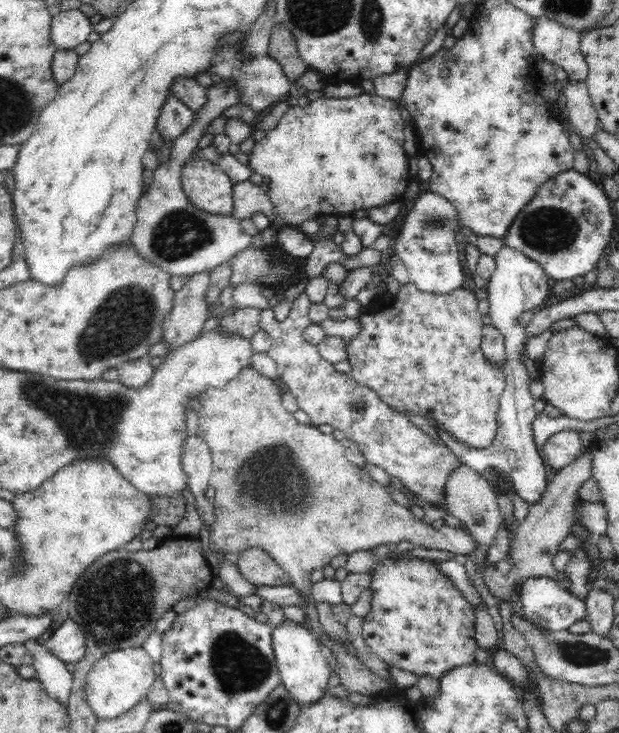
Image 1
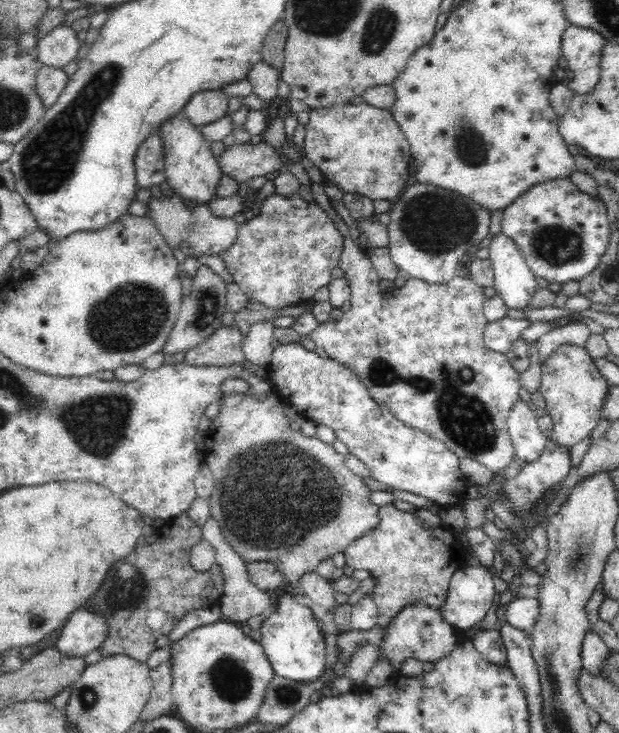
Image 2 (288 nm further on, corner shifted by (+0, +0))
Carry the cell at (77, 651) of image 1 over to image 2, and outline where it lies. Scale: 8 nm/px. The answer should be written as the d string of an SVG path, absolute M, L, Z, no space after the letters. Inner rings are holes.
M76 610L66 622L56 648L62 656L84 658L92 650L100 650L110 628L112 626L106 616L90 610Z

